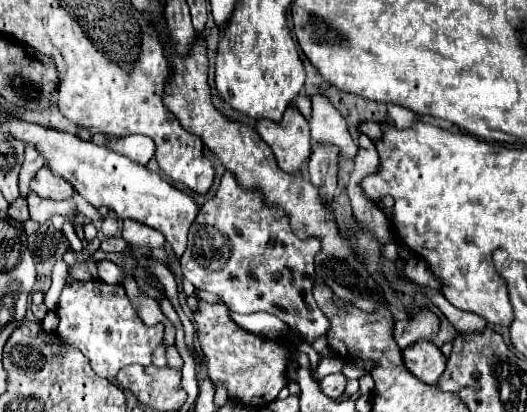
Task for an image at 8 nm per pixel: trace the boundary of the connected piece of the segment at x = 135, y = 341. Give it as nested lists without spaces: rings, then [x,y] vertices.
[[[91,279],[91,283],[73,281],[63,287],[55,313],[59,317],[57,335],[63,343],[75,345],[83,351],[99,377],[115,377],[123,367],[133,363],[149,365],[155,347],[161,345],[165,329],[163,325],[143,327],[143,321],[135,315],[123,285],[107,285],[101,279]]]

